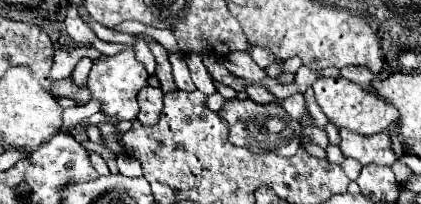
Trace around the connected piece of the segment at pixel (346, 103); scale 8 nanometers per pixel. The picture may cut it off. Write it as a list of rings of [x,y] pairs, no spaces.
[[[318,78],[314,84],[314,96],[320,106],[320,110],[326,114],[328,122],[332,122],[338,128],[350,128],[358,134],[378,134],[388,130],[398,120],[398,110],[384,102],[380,96],[374,96],[372,92],[364,92],[360,86],[348,82],[346,78]]]

